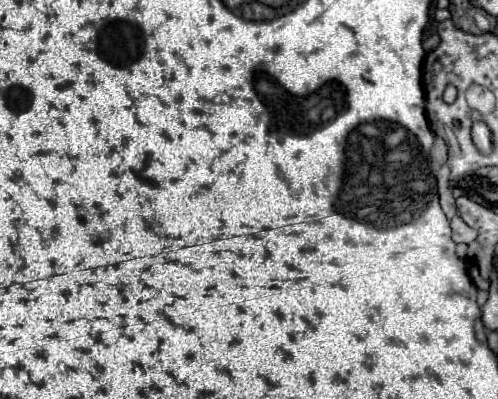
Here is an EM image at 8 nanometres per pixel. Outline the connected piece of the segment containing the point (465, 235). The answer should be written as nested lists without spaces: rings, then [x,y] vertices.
[[[455,215],[455,217],[451,219],[451,229],[453,229],[453,239],[455,239],[457,243],[471,243],[471,241],[477,237],[475,229],[471,229],[459,215]]]

